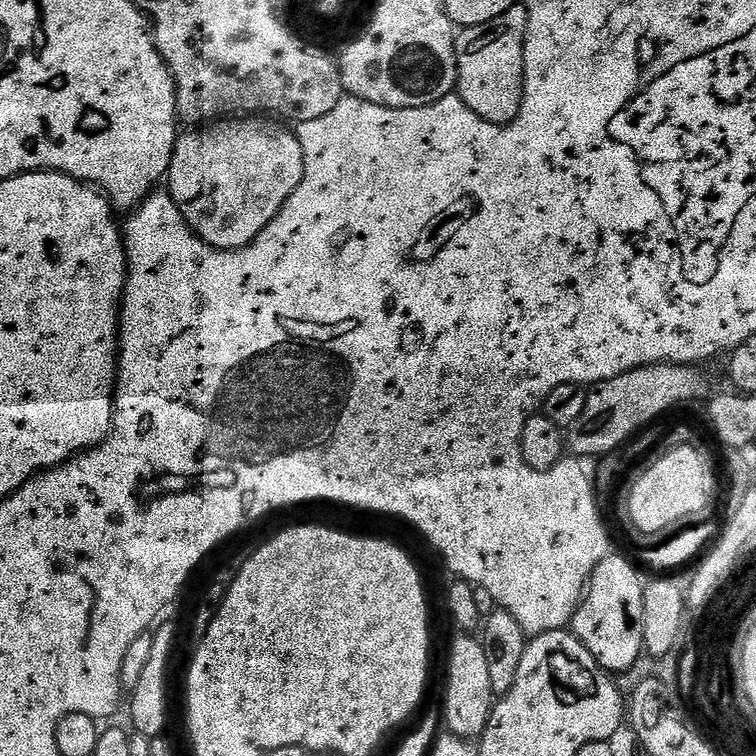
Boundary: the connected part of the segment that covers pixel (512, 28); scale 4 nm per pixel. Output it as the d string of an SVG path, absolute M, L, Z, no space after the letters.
M517 2L510 10L506 10L506 14L498 14L498 18L494 18L482 26L463 29L456 37L456 92L458 93L460 100L466 102L466 106L470 106L470 110L474 110L474 114L478 114L478 118L482 118L486 122L507 126L518 118L520 107L524 101L524 43L526 42L527 29L528 9L524 7L523 3Z

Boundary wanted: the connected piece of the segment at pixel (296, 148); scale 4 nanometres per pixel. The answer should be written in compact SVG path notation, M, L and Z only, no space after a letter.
M258 116L226 118L177 137L168 167L166 191L198 236L218 250L233 252L254 242L274 222L290 196L298 190L303 174L304 155L293 129Z

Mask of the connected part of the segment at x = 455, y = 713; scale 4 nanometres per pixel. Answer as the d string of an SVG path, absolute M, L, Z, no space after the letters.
M460 634L448 648L446 657L449 660L446 673L446 687L443 689L442 716L447 722L447 731L465 738L479 737L488 724L494 703L494 689L490 686L490 666L486 663L483 643L472 634Z

